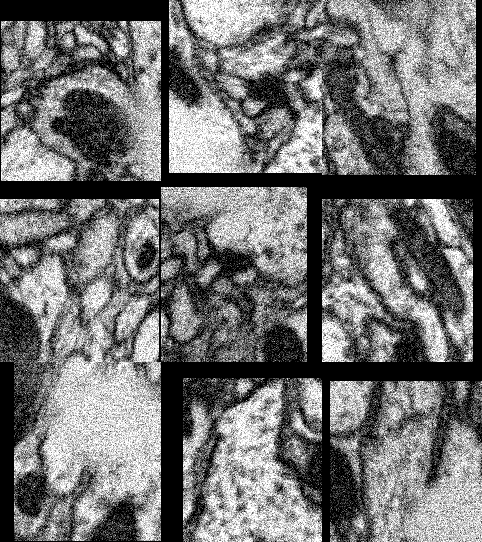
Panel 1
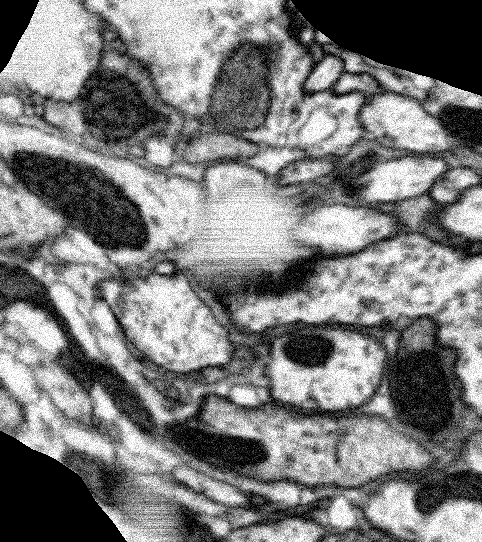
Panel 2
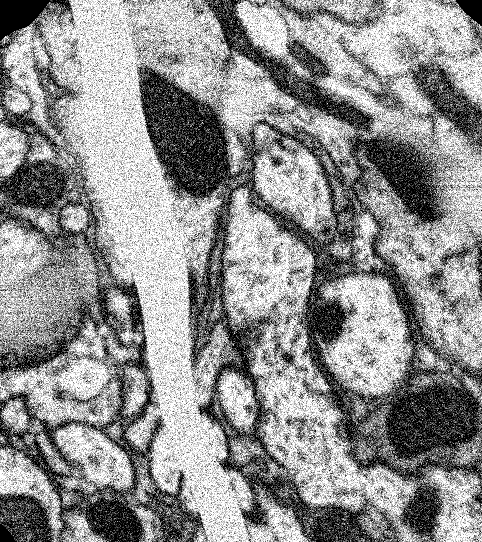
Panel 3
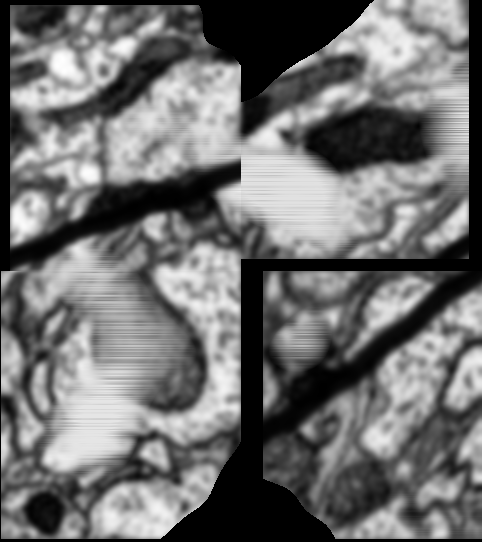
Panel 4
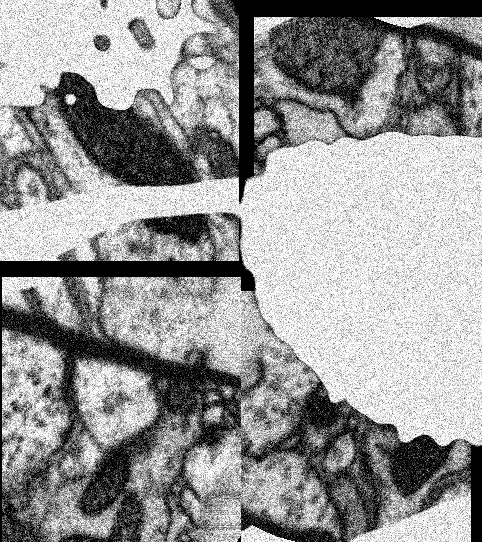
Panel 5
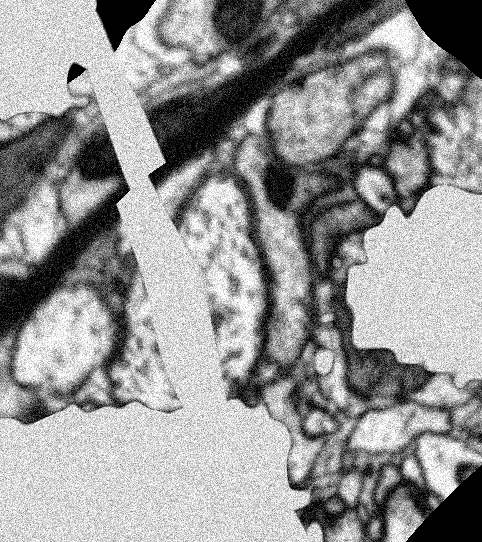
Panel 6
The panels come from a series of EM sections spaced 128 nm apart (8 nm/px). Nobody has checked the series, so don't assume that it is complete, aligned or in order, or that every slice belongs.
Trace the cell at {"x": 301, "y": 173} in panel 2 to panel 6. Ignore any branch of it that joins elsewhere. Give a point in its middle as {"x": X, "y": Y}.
{"x": 316, "y": 420}

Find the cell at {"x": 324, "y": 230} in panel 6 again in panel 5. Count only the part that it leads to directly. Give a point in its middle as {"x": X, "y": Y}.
{"x": 356, "y": 521}

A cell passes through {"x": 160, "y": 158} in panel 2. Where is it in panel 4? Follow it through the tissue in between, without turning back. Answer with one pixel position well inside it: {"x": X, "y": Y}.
{"x": 154, "y": 226}

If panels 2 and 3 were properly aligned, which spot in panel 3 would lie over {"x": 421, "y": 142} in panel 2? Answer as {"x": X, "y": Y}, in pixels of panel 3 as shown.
{"x": 134, "y": 475}

